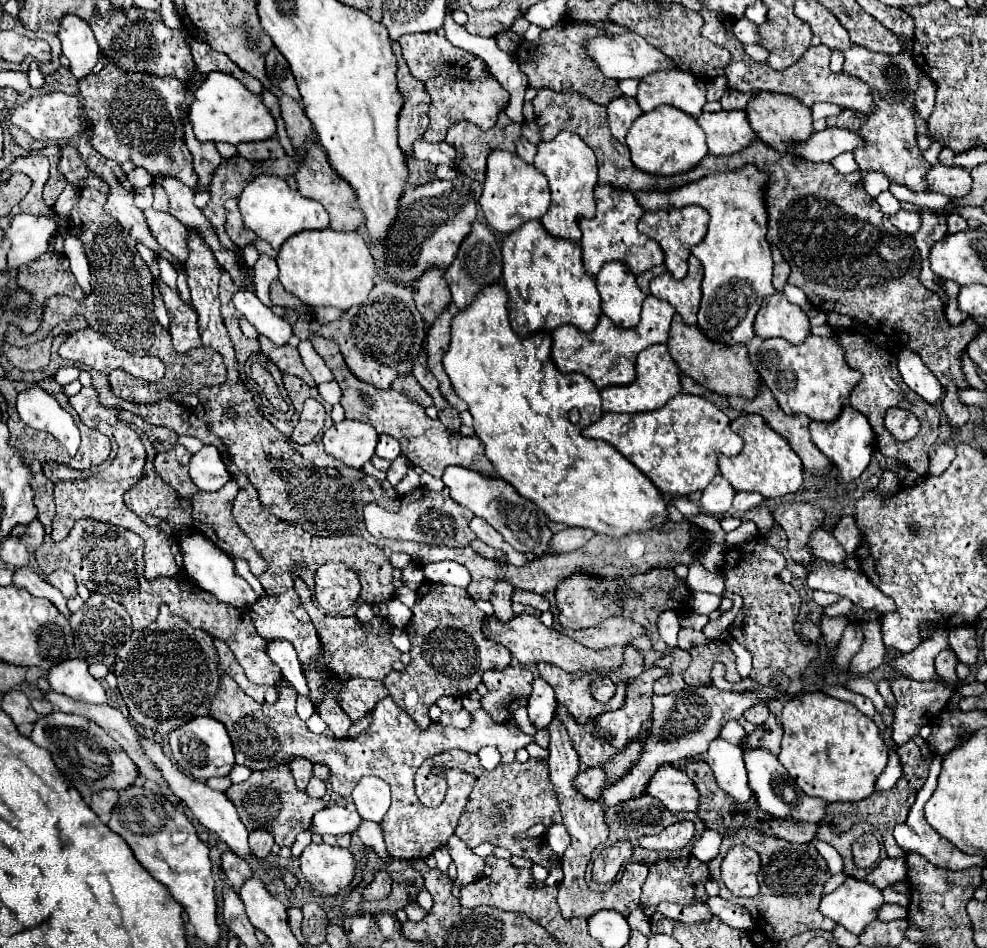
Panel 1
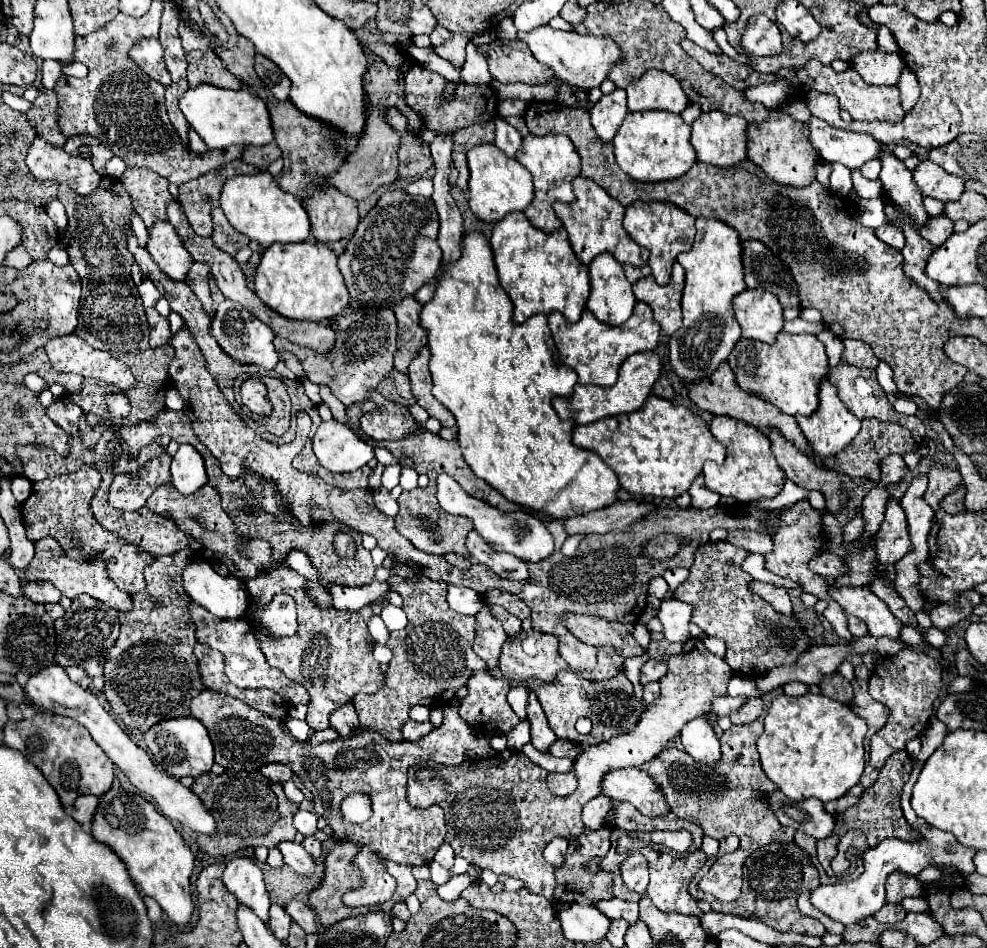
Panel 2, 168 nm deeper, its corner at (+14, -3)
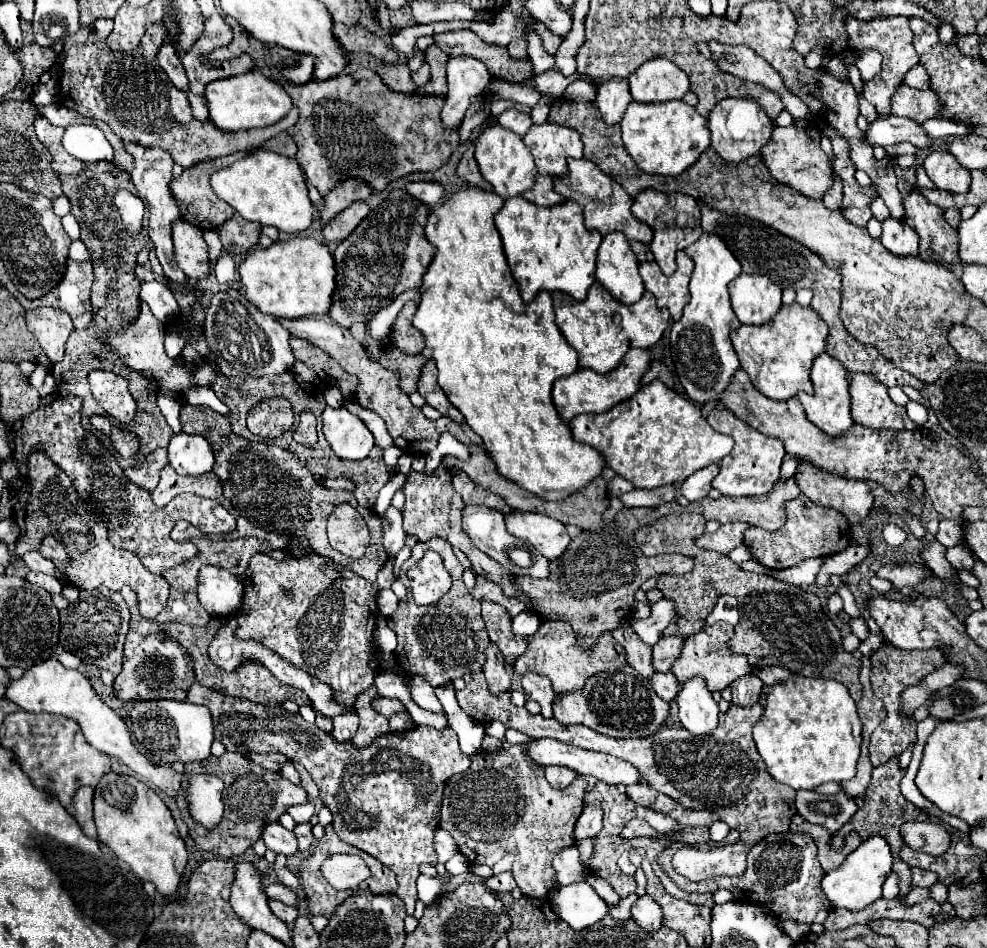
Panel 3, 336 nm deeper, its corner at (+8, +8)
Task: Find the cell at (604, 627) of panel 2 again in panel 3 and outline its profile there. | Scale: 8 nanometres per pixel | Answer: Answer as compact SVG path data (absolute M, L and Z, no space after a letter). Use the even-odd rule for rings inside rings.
M615 628L613 638L623 646L631 668L635 668L643 678L651 678L655 674L651 664L651 646L643 644L631 628Z

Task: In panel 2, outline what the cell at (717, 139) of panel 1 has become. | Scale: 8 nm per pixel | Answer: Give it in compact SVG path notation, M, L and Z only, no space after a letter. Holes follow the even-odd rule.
M707 111L701 113L693 121L693 133L691 133L691 145L697 151L697 161L715 165L715 167L731 167L747 157L747 121L737 115L725 115L723 111Z

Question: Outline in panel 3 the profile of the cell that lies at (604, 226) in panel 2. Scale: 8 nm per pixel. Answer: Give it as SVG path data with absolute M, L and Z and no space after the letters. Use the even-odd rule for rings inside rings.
M567 158L567 168L569 168L569 172L565 176L555 178L555 192L559 192L561 196L571 198L583 206L587 228L595 228L603 236L609 232L623 232L629 240L639 240L645 244L651 242L651 238L653 238L651 228L631 214L633 198L623 190L623 186L619 182L615 182L605 172L601 172L597 168L597 164L591 164L589 160L583 160L583 158L581 160Z

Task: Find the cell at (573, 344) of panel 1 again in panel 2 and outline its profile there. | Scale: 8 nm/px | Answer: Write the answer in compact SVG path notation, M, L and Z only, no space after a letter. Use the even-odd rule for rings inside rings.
M643 301L635 303L633 315L627 319L627 323L623 323L619 327L611 327L611 325L597 321L595 315L587 309L583 311L583 319L579 319L577 323L569 323L561 313L547 315L547 321L549 321L549 329L553 335L555 347L561 357L561 363L569 365L579 375L579 383L583 383L583 385L587 385L587 383L615 385L621 363L633 353L651 351L657 345L659 331L661 331L661 327L653 319L651 307Z

